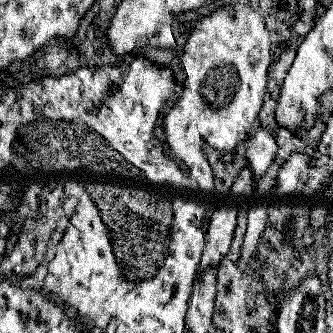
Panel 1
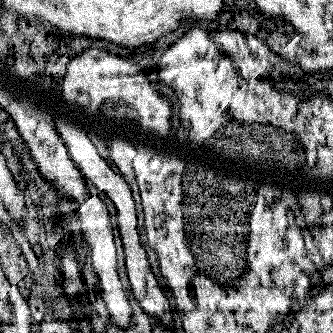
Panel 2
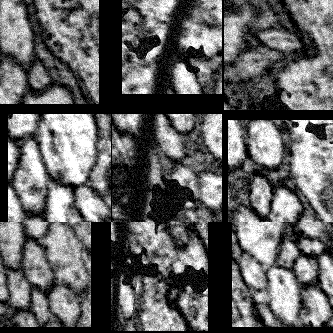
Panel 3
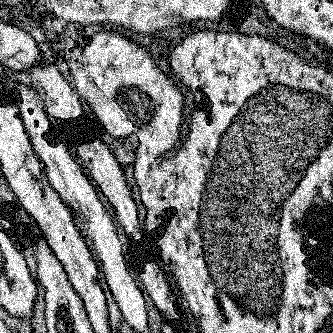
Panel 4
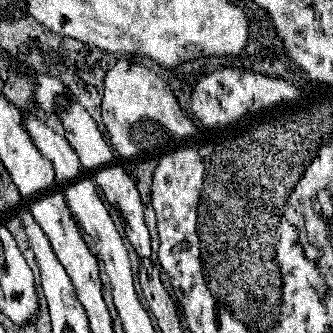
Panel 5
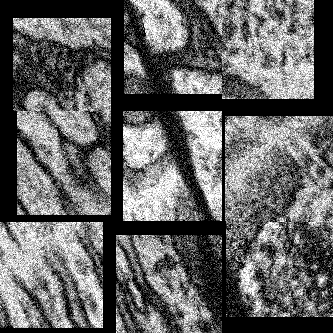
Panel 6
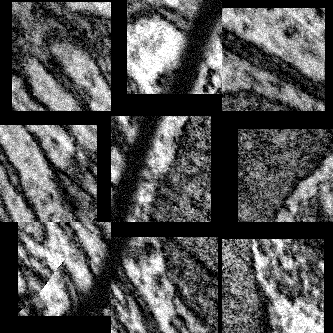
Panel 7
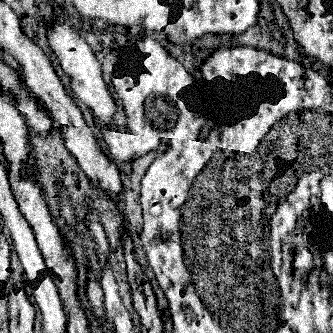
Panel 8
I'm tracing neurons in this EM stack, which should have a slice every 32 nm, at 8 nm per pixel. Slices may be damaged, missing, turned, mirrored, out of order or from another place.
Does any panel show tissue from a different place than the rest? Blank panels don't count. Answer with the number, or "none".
3

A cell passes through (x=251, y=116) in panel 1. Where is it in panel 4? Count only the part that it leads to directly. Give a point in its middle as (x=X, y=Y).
(x=139, y=111)

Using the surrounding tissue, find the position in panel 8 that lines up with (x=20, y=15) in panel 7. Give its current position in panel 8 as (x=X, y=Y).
(x=32, y=9)

